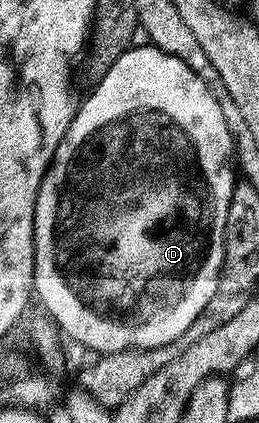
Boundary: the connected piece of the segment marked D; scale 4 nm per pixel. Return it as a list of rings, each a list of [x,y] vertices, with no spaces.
[[[145,45],[146,47],[131,46],[130,50],[124,52],[117,61],[112,65],[112,69],[108,69],[108,73],[104,73],[104,77],[97,80],[93,84],[94,92],[87,99],[83,98],[78,105],[78,111],[74,115],[72,125],[68,125],[68,133],[64,133],[64,137],[60,141],[60,145],[56,149],[54,159],[50,163],[46,176],[42,179],[42,184],[38,190],[36,197],[36,209],[34,210],[34,285],[32,288],[36,299],[42,302],[42,307],[47,316],[52,320],[55,327],[67,339],[75,339],[88,349],[97,353],[105,353],[107,351],[128,351],[131,349],[141,349],[144,347],[159,347],[160,345],[168,345],[168,341],[176,341],[176,337],[180,337],[180,333],[184,333],[188,329],[188,325],[192,325],[192,321],[196,321],[196,317],[208,305],[208,301],[219,294],[218,290],[218,274],[222,268],[222,234],[226,228],[226,213],[230,198],[236,186],[236,167],[232,162],[234,155],[233,136],[226,124],[225,117],[222,116],[223,104],[214,100],[214,95],[210,92],[211,88],[203,83],[194,72],[188,70],[185,63],[181,63],[175,55],[164,54],[159,47],[153,45]]]

